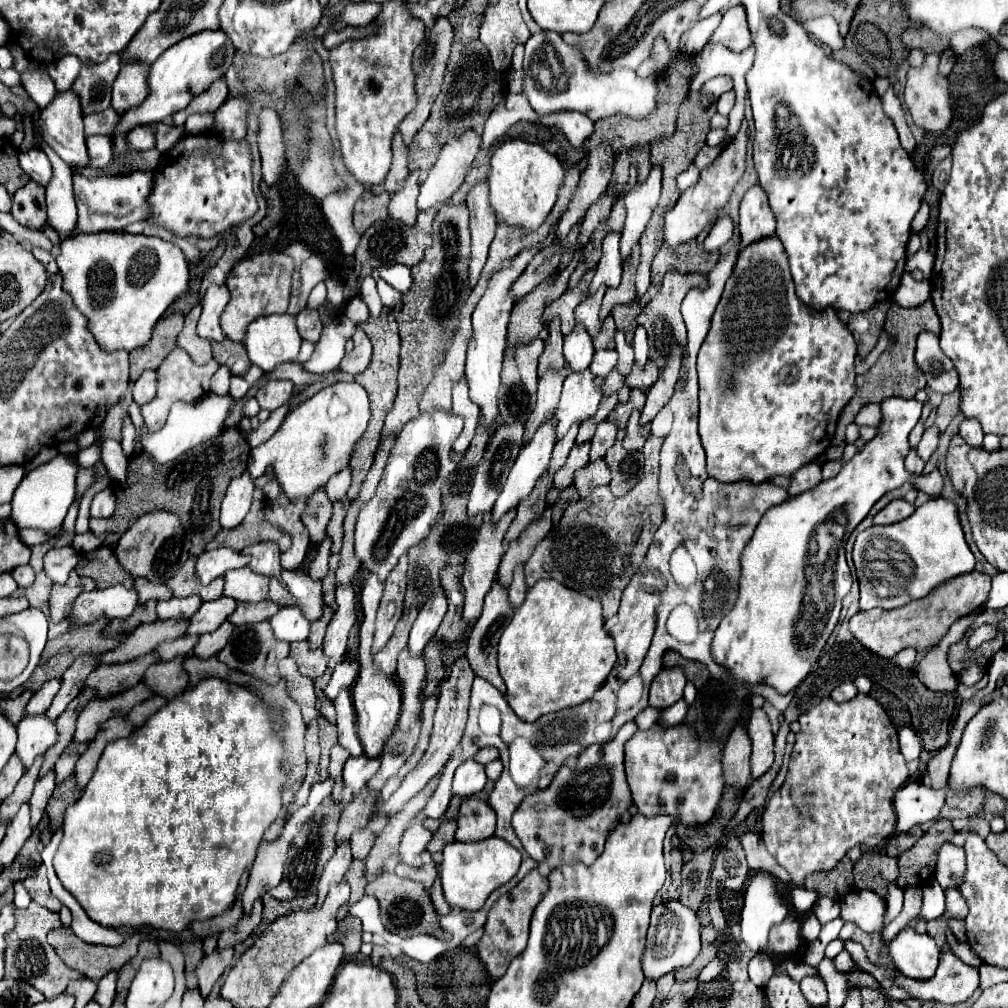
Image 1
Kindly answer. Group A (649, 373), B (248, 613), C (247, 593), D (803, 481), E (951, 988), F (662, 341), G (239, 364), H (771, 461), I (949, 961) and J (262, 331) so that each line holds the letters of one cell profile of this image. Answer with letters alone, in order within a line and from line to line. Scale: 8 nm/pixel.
A
B
C
D
E I
F
G
H
J

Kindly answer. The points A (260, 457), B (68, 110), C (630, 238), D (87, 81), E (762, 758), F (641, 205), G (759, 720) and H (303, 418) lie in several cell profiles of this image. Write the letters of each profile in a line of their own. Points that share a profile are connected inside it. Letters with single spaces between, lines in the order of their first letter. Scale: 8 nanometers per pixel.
A H
B
C F
D
E G

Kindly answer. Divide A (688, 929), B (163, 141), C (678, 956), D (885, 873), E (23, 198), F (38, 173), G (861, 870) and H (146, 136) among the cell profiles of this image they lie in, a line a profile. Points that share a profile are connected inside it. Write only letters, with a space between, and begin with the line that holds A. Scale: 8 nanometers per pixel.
A C
B
D G
E
F
H

